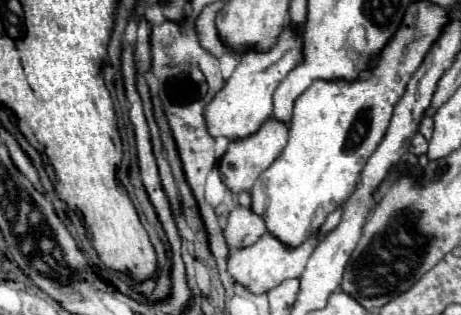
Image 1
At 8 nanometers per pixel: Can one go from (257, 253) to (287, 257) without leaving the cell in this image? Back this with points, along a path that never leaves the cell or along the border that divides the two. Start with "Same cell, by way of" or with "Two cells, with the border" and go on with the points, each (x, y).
Same cell, by way of (271, 255)

